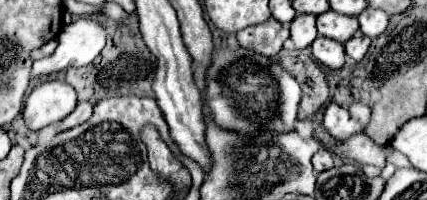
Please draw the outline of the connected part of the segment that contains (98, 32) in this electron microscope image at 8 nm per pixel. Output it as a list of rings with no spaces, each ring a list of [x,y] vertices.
[[[77,19],[65,25],[57,37],[59,45],[53,55],[33,61],[31,77],[51,75],[69,67],[89,65],[105,47],[105,29],[95,19]]]

